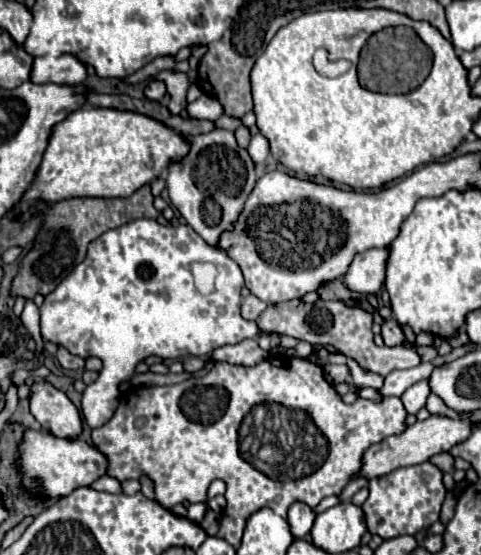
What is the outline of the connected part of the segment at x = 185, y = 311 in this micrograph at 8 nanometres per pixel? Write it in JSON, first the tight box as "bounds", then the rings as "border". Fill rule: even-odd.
{"bounds":[41,218,255,428],"border":[[[139,218],[139,220],[133,220],[125,226],[119,226],[115,230],[109,230],[107,234],[103,234],[99,240],[91,242],[89,246],[89,252],[85,256],[85,260],[75,266],[75,270],[55,288],[55,292],[51,292],[49,296],[45,296],[45,302],[41,306],[41,336],[43,340],[47,342],[53,342],[57,346],[63,346],[67,348],[71,354],[75,356],[81,356],[81,358],[89,358],[89,356],[97,356],[103,360],[103,368],[99,372],[97,380],[89,384],[83,392],[83,418],[85,422],[91,426],[91,428],[99,428],[103,426],[111,416],[113,412],[117,410],[117,404],[119,404],[119,382],[123,380],[129,380],[133,376],[133,370],[137,366],[137,362],[145,360],[147,356],[159,356],[161,360],[181,360],[181,358],[187,358],[187,356],[209,356],[213,350],[225,346],[225,344],[237,344],[245,338],[255,338],[255,322],[249,322],[249,320],[243,320],[241,312],[239,312],[239,302],[241,302],[241,288],[243,288],[243,274],[239,270],[239,266],[235,262],[231,262],[231,258],[227,258],[227,254],[223,254],[223,250],[207,244],[203,238],[199,238],[199,234],[195,234],[195,230],[191,230],[191,226],[163,226],[155,220],[149,220],[149,218]],[[193,262],[211,262],[219,268],[219,278],[217,278],[217,290],[213,294],[199,294],[199,290],[195,288],[193,284],[193,274],[191,270],[187,268],[189,264]]]}

